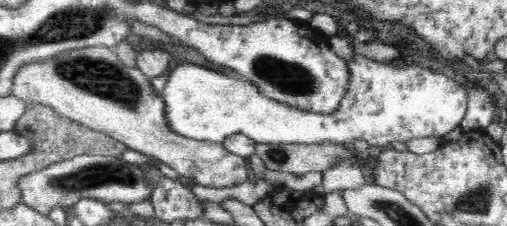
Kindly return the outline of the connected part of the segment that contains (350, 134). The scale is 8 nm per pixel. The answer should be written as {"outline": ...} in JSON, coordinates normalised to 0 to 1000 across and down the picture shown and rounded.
{"outline":[[[714,239],[700,243],[682,283],[692,336],[684,403],[671,438],[669,482],[647,504],[619,500],[536,442],[521,425],[501,367],[454,345],[391,283],[355,283],[351,301],[341,292],[318,416],[329,553],[355,602],[420,633],[438,633],[450,602],[473,593],[513,637],[686,637],[698,619],[718,619],[728,646],[761,646],[821,611],[872,606],[903,562],[917,518],[923,451],[919,398],[878,305],[870,319],[832,283],[803,283],[791,257],[783,274],[753,274]]]}

